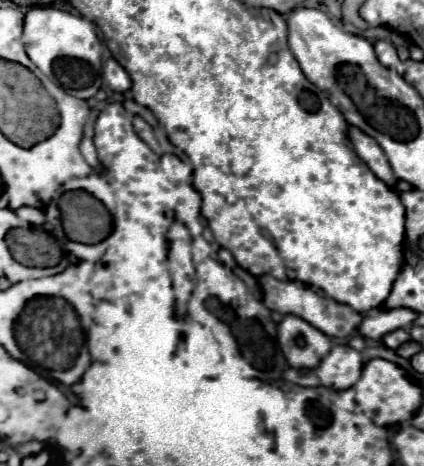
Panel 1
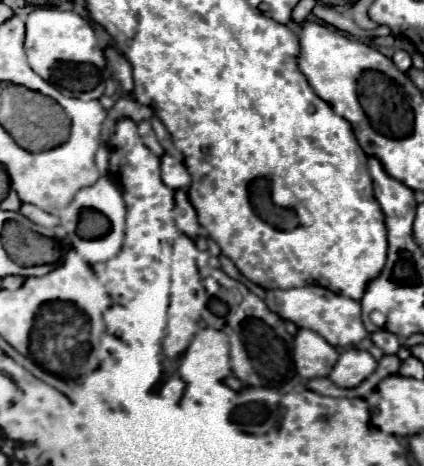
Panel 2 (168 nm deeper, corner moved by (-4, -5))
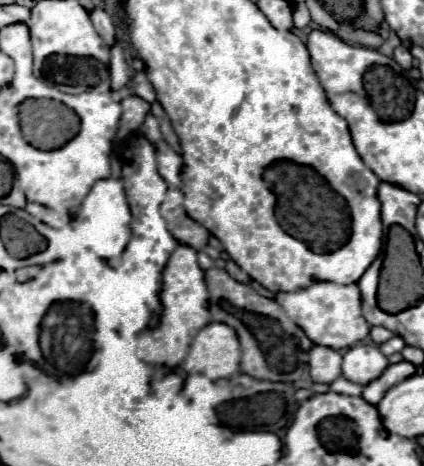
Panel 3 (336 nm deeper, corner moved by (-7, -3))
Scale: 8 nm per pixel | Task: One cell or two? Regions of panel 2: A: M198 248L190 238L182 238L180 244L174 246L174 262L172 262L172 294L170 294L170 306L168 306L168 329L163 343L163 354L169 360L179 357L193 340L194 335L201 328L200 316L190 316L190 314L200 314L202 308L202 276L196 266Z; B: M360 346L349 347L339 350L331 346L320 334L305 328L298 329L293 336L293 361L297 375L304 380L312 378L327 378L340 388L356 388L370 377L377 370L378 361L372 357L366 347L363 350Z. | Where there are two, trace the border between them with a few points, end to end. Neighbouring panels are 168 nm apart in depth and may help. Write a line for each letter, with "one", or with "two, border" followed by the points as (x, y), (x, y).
A: one
B: two, border (340, 350), (336, 361), (328, 373), (329, 376)

